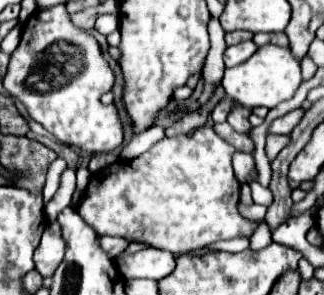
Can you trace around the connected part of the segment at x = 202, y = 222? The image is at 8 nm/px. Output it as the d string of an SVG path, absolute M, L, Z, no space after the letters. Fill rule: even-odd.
M202 126L190 136L162 138L148 152L134 160L118 160L92 174L84 198L78 206L78 214L90 224L100 236L122 236L132 242L144 242L154 248L172 252L174 256L202 250L212 242L230 240L236 236L252 236L256 222L248 222L238 214L240 182L232 170L232 154L236 150L222 140L212 126Z

